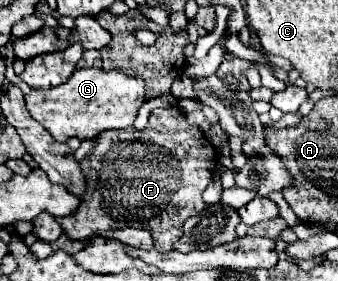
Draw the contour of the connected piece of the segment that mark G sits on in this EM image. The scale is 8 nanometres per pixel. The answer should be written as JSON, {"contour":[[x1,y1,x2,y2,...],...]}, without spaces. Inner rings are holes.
{"contour":[[76,69,62,85,48,91,32,89,26,99,30,115,46,125,56,141,66,143,70,137,84,141,108,129,130,127,138,115,140,105,146,101,146,83,142,77,132,77,124,71]]}

